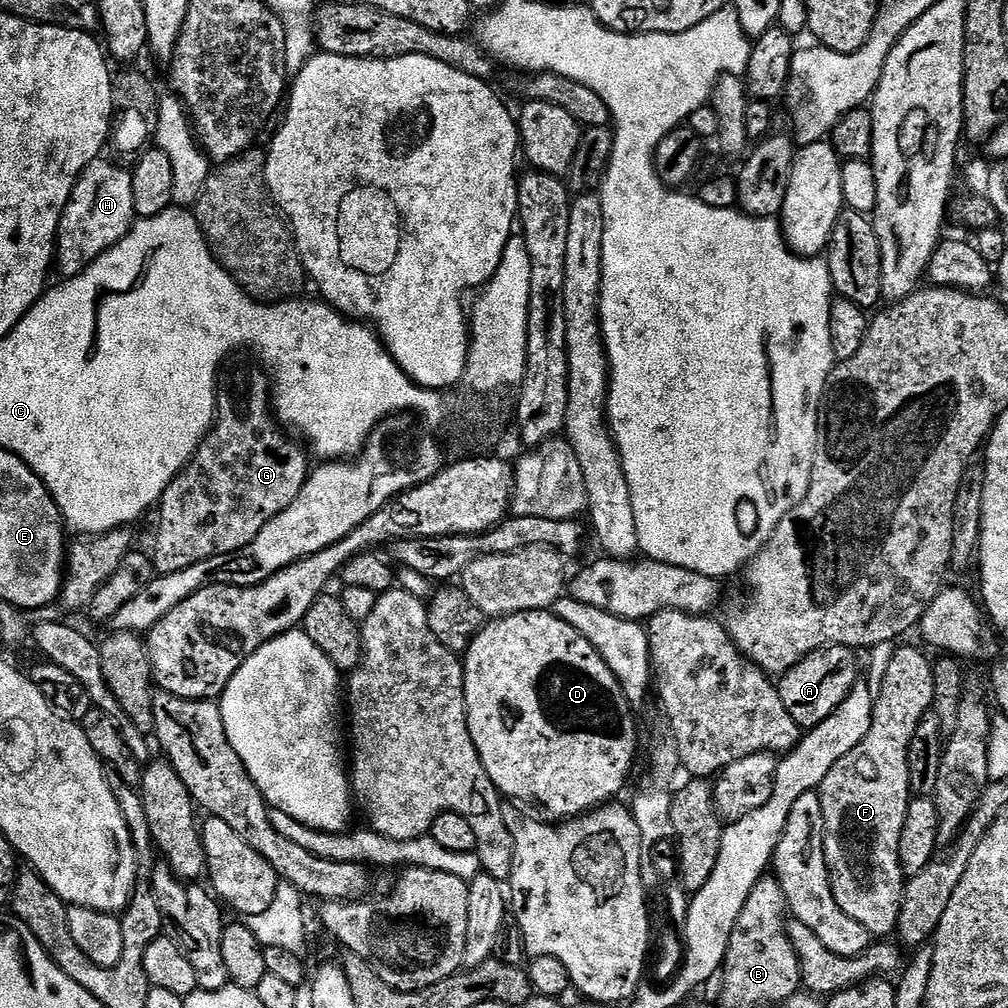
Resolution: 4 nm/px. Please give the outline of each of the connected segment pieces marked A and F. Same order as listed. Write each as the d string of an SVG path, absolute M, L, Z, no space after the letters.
M834 644L811 652L781 676L778 687L783 706L801 729L818 727L826 718L830 718L830 714L834 714L834 710L844 706L844 699L851 696L852 687L858 682L859 676L856 675L860 672L860 664L856 656L853 649Z
M900 648L889 658L884 677L880 680L880 692L878 688L874 696L870 734L866 734L866 738L862 738L862 742L858 742L858 746L854 746L854 750L842 758L842 762L835 764L834 770L826 774L818 789L824 819L824 853L834 898L838 906L842 906L842 910L850 914L854 922L862 922L862 926L866 926L874 938L891 937L895 933L900 913L906 883L900 861L900 839L902 822L906 822L908 801L913 799L908 751L910 738L914 738L914 730L918 730L918 722L922 722L932 707L932 665L933 661L927 660L916 648Z

